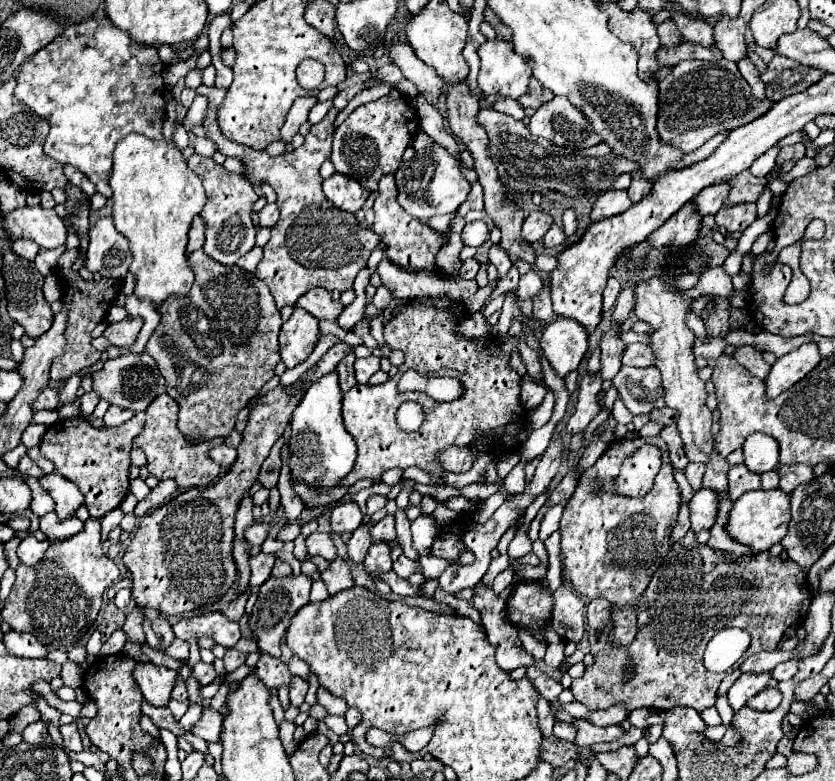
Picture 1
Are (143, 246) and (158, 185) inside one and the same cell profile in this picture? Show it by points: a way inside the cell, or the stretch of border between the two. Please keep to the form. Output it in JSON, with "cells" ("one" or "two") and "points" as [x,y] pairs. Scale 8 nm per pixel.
{"cells":"one","points":[[158,242]]}

